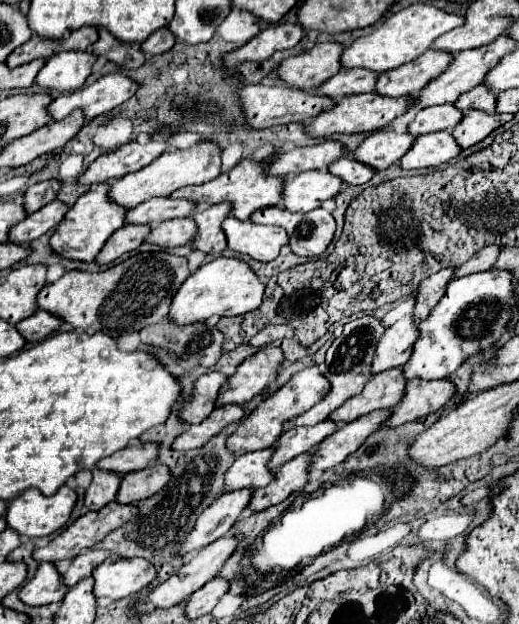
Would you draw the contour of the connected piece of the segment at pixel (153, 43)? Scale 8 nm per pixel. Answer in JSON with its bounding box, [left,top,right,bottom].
[141,27,175,57]

